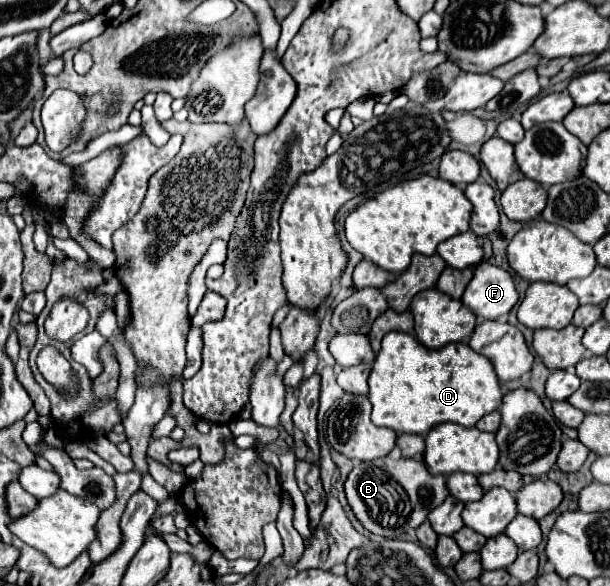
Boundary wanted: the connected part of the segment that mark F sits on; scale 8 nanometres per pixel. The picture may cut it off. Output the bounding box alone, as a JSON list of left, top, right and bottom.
[461,261,519,319]

